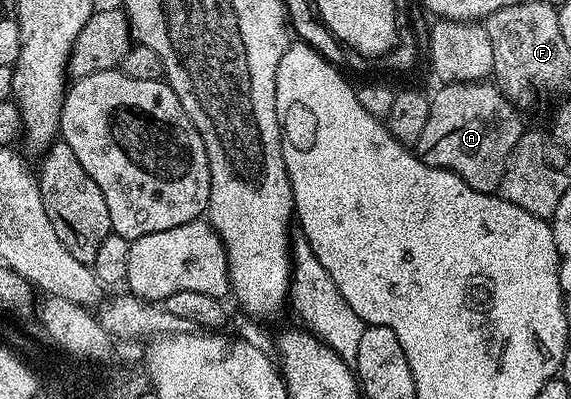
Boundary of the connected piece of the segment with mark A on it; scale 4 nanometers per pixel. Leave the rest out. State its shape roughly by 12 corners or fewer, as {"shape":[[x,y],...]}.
{"shape":[[491,81],[430,98],[414,150],[495,194],[521,111]]}

